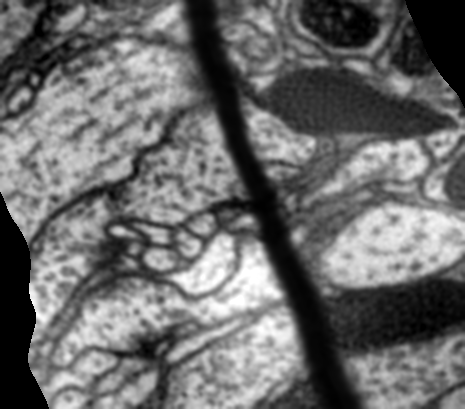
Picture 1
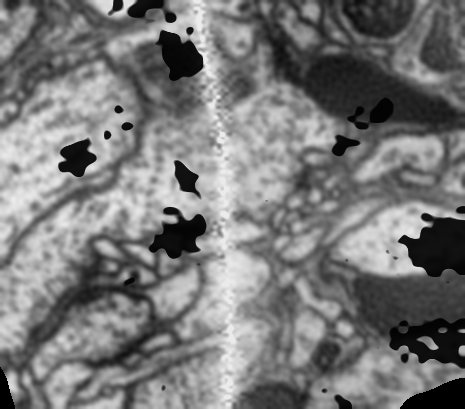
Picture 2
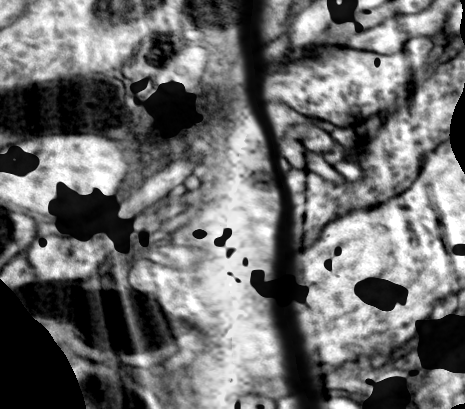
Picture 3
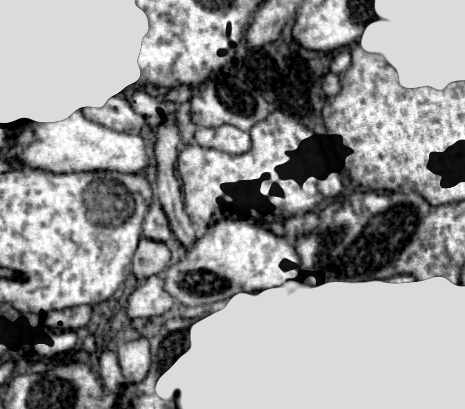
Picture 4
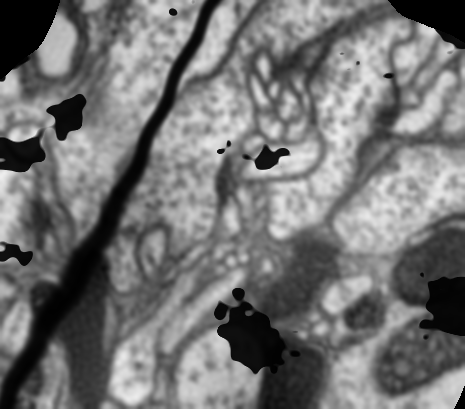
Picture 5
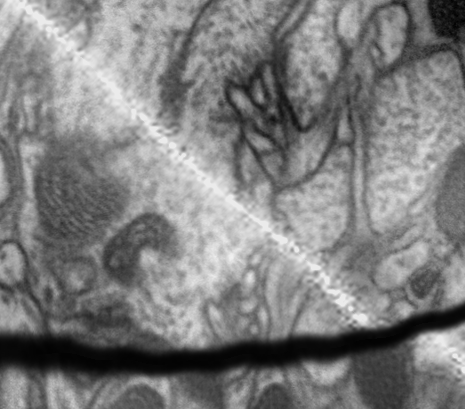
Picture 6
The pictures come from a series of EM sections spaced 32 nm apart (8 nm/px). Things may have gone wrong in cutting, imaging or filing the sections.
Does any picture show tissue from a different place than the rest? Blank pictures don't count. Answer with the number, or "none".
4

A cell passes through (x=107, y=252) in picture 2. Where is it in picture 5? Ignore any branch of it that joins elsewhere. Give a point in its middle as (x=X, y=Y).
(x=262, y=64)

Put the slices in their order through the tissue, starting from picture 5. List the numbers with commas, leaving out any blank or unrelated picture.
5, 3, 1, 2, 6

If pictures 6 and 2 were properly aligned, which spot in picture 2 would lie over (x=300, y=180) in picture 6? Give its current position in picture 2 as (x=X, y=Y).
(x=196, y=285)

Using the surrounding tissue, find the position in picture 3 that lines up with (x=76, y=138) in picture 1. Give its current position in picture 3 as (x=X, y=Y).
(x=388, y=264)

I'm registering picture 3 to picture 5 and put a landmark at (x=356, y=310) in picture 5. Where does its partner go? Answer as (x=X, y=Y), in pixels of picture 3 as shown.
(x=164, y=58)

